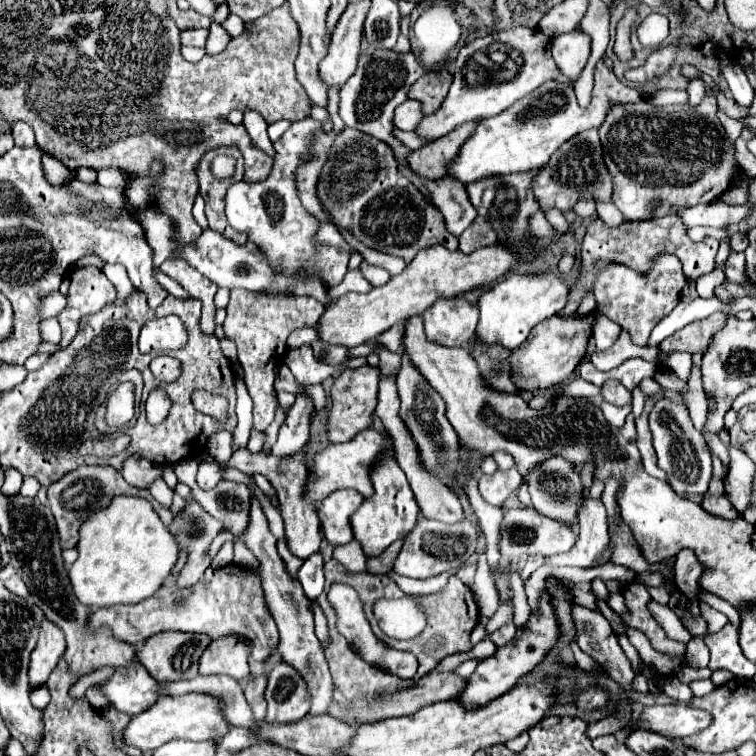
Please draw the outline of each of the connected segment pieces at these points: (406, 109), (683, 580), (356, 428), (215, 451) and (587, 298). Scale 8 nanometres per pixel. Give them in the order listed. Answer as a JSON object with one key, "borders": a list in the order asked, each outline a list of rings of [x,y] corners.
{"borders":[[[[407,100],[403,102],[397,110],[395,110],[395,126],[399,130],[413,130],[417,126],[417,122],[421,122],[423,118],[423,104],[419,104],[417,100]]],[[[685,548],[675,556],[675,564],[673,564],[673,572],[675,572],[675,582],[681,588],[681,592],[687,598],[695,598],[695,592],[699,588],[697,580],[701,576],[701,564],[697,562],[697,556],[693,550]]],[[[361,366],[361,368],[345,368],[331,388],[331,410],[329,410],[329,440],[349,442],[361,430],[367,430],[373,424],[373,412],[377,406],[377,384],[379,384],[379,366]]],[[[221,430],[212,435],[207,443],[208,452],[219,462],[227,462],[232,454],[233,434],[227,430]]],[[[589,292],[584,296],[576,313],[581,316],[585,316],[588,313],[591,313],[595,308],[596,308],[595,296],[593,292]]]]}

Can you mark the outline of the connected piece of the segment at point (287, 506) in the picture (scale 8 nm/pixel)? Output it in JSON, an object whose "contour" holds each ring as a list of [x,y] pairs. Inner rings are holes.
{"contour":[[[307,444],[291,454],[291,456],[261,456],[261,454],[249,454],[247,450],[237,450],[233,458],[225,464],[231,468],[237,468],[245,474],[263,474],[271,480],[271,484],[277,488],[277,496],[281,498],[281,516],[285,520],[285,534],[289,550],[299,556],[307,558],[313,552],[319,552],[321,534],[319,534],[319,518],[317,518],[317,502],[307,498],[307,484],[309,484],[309,468],[307,468]]]}

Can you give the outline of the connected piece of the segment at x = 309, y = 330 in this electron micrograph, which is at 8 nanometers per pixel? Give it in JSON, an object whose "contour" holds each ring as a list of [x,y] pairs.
{"contour":[[[303,327],[294,330],[287,339],[287,347],[289,349],[299,348],[303,344],[309,344],[317,340],[318,334],[315,327]]]}

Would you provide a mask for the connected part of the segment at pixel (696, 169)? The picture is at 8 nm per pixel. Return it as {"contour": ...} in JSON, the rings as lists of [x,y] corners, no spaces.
{"contour":[[[707,94],[697,108],[637,102],[609,110],[599,136],[613,180],[611,202],[627,220],[663,218],[689,206],[709,204],[733,184],[735,144],[713,118],[713,104],[717,100]]]}

